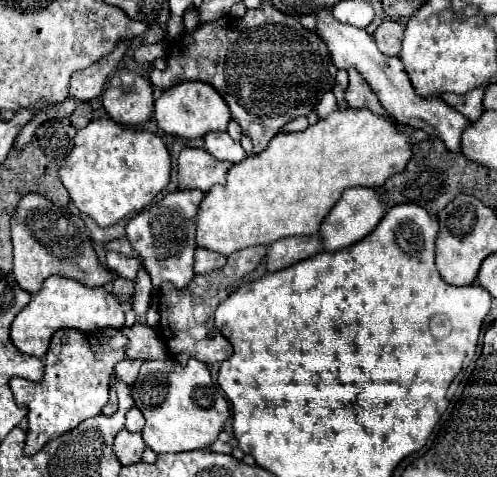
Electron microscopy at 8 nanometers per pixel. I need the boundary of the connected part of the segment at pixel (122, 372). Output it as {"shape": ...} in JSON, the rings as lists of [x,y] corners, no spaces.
{"shape":[[[124,360],[118,364],[118,368],[114,368],[118,380],[122,380],[128,388],[134,384],[134,380],[138,378],[138,370],[140,370],[142,362],[140,360]]]}

